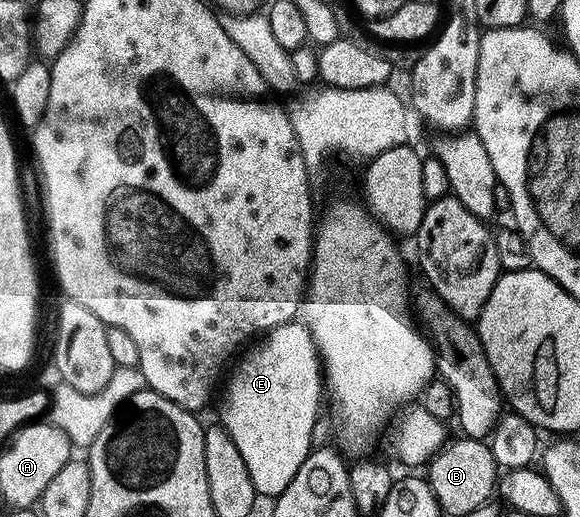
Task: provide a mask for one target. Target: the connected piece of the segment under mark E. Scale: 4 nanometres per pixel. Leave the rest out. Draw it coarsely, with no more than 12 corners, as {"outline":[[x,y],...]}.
{"outline":[[305,322],[225,379],[220,424],[274,500],[312,451],[324,375]]}

